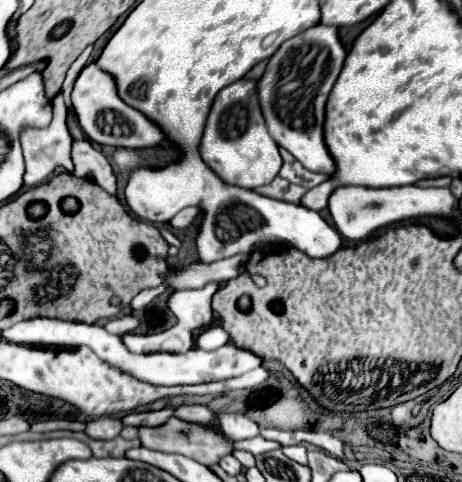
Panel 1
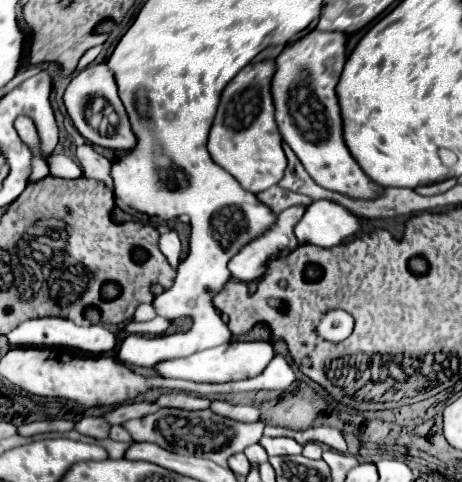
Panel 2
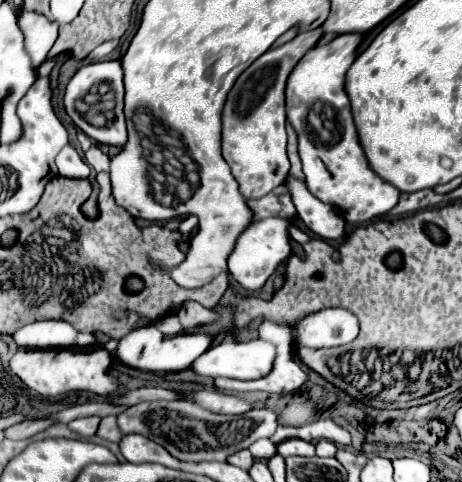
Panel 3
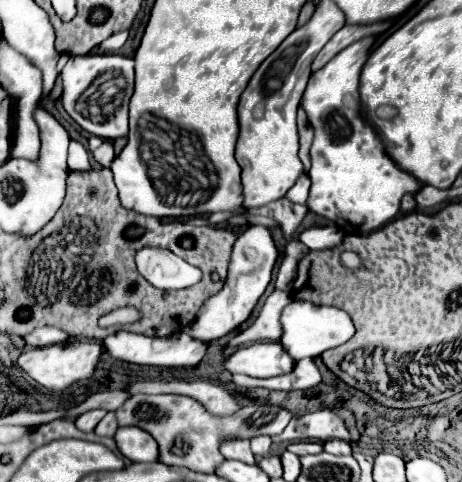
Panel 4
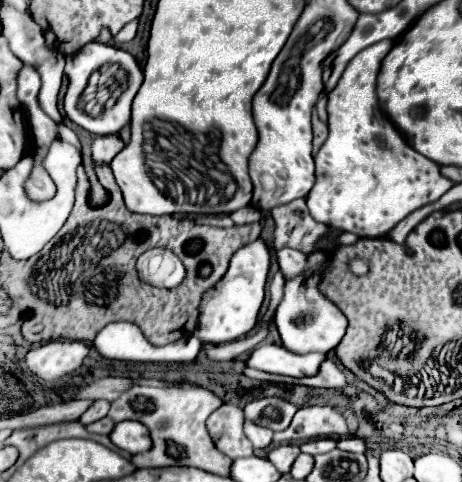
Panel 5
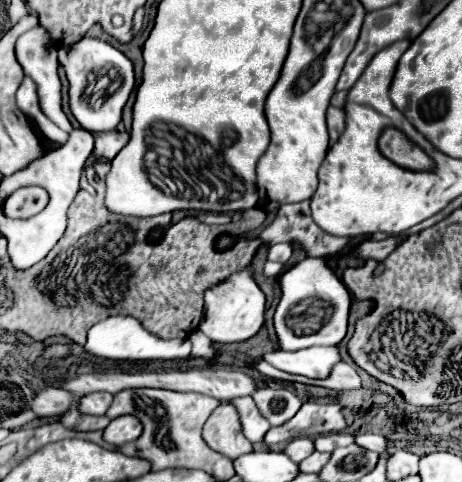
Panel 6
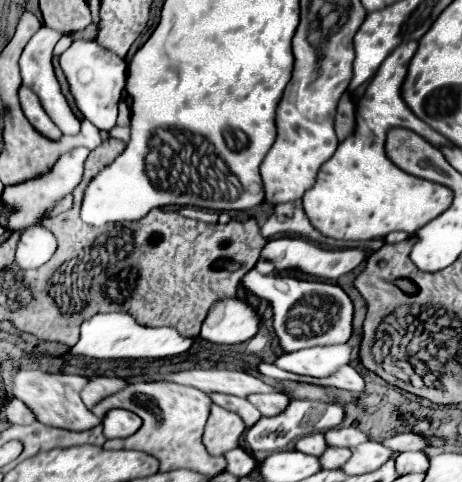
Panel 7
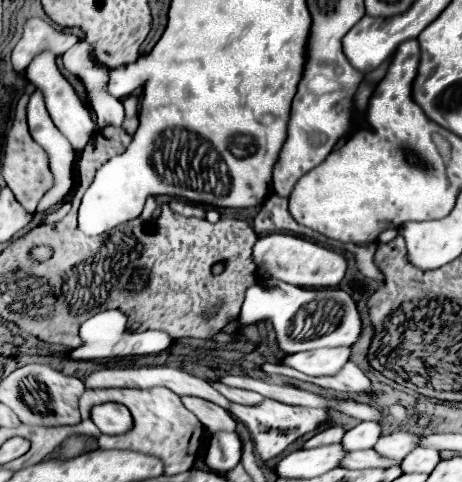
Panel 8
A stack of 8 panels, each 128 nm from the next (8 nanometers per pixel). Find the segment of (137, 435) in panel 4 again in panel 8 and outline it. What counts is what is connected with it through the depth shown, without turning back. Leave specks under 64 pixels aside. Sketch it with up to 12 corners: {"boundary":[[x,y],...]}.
{"boundary":[[124,404],[94,406],[90,418],[102,434],[124,434],[132,414]]}

